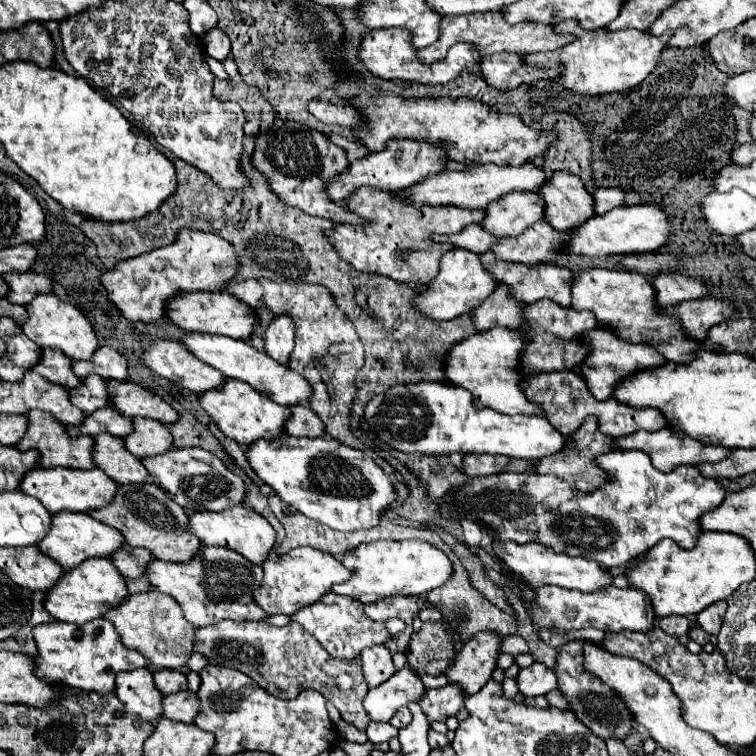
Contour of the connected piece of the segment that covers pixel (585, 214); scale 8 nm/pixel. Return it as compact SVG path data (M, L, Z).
M555 171L549 183L539 189L545 199L545 219L557 231L571 231L595 213L595 199L587 193L583 181L571 173Z

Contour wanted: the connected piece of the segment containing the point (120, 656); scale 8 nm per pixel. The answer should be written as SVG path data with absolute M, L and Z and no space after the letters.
M95 619L83 625L59 621L43 623L33 627L33 637L39 649L39 655L35 657L37 663L35 673L51 683L63 683L83 691L111 693L115 691L115 675L119 671L151 667L151 663L147 663L147 659L143 659L139 651L129 651L127 647L123 647L119 633L115 631L115 627L111 627L111 621L107 619Z

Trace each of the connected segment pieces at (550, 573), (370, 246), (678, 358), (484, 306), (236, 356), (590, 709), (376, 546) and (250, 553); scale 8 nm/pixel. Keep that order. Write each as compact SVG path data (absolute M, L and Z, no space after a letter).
M495 541L493 543L495 555L517 575L521 575L527 583L543 583L543 585L559 585L565 589L577 589L577 591L603 591L603 587L609 587L613 583L613 575L607 567L599 567L599 563L591 563L591 559L583 557L571 557L571 555L559 555L551 551L551 547L543 547L541 543L527 543L519 545L515 541Z
M361 187L349 199L347 209L369 221L367 227L355 225L335 225L327 231L341 259L353 265L357 271L377 273L391 277L399 283L429 283L439 273L439 259L455 249L451 243L437 243L431 239L433 233L457 233L469 223L481 223L487 215L483 209L463 209L463 207L403 207L395 203L391 193Z
M587 269L581 271L573 283L573 303L575 311L589 309L595 313L601 327L611 327L623 339L631 339L633 343L651 343L659 351L663 351L667 361L683 363L691 361L697 351L707 349L695 339L683 339L683 331L679 331L679 323L671 319L671 315L663 315L659 309L655 287L645 275L629 273L629 271L611 271L611 269Z
M499 285L489 299L485 299L475 311L471 311L471 317L479 331L487 331L497 325L517 329L519 325L523 325L523 307L525 303L511 299L511 295L507 295L507 287Z
M187 333L183 339L183 345L195 357L199 357L201 361L209 363L211 367L219 369L225 377L249 383L253 389L267 395L271 401L275 401L279 405L285 405L285 407L307 405L313 395L311 383L307 383L299 373L291 371L289 365L275 363L275 359L271 359L267 353L257 351L253 345L249 345L245 341L237 341L237 339L223 337L223 335L209 335L209 333Z
M569 641L567 645L563 645L563 649L557 657L557 665L555 665L555 673L559 677L559 689L571 701L571 711L577 715L577 719L581 723L585 723L595 735L599 735L603 739L609 739L609 737L623 739L631 731L633 719L631 719L627 707L623 705L623 701L611 689L607 689L607 685L603 685L599 679L595 679L593 675L589 675L583 669L581 645L583 645L583 641Z
M375 541L359 545L343 557L343 565L355 569L355 575L331 587L339 595L359 599L361 603L375 603L391 595L425 595L451 579L451 561L449 557L431 547L425 541Z
M243 505L231 507L221 513L213 513L213 511L193 513L189 517L189 531L193 535L197 535L203 545L229 547L229 549L241 553L245 559L249 559L255 565L261 565L275 545L275 529L271 527L271 523L267 523L267 519L263 519L263 515L251 511L249 507L243 507Z

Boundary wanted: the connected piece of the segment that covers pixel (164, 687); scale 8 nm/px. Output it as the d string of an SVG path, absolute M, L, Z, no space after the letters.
M157 671L153 675L155 675L155 685L163 695L187 689L187 677L183 671Z

